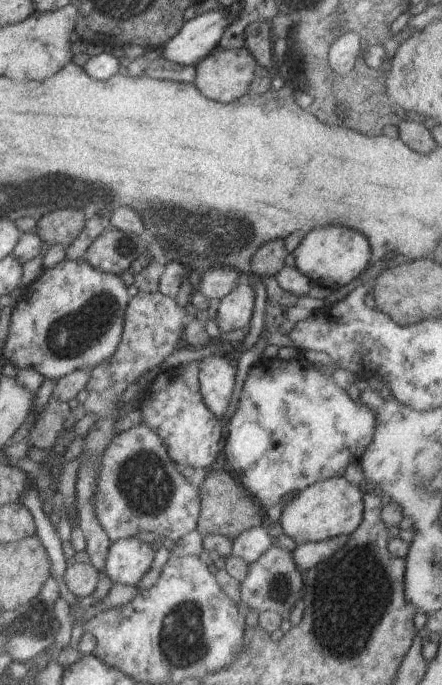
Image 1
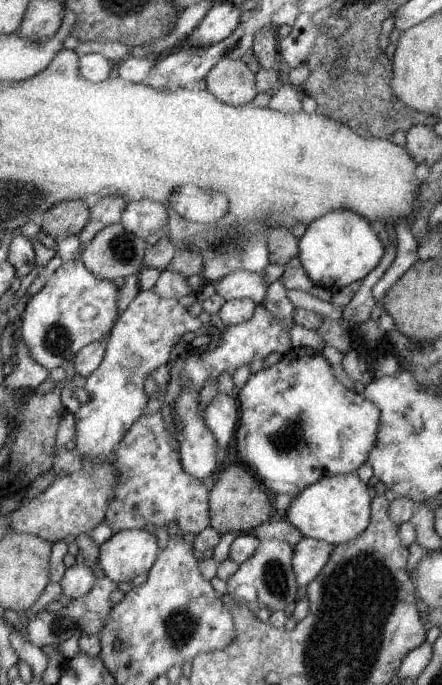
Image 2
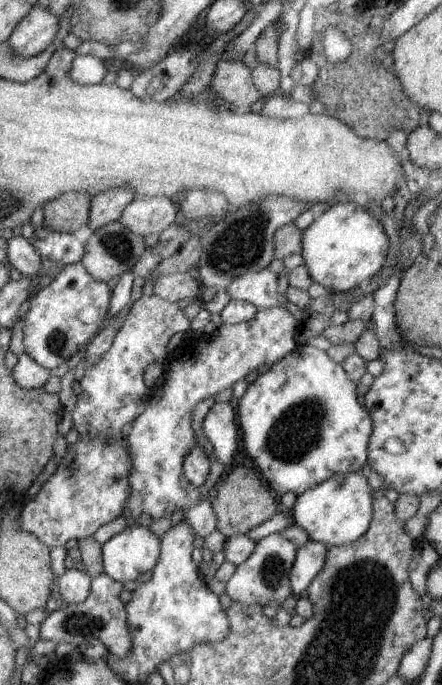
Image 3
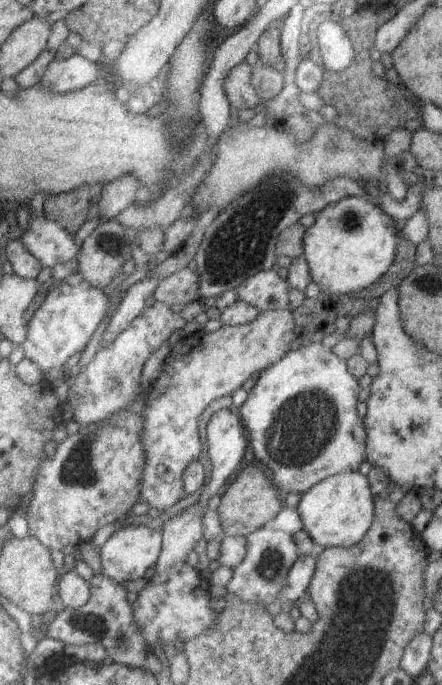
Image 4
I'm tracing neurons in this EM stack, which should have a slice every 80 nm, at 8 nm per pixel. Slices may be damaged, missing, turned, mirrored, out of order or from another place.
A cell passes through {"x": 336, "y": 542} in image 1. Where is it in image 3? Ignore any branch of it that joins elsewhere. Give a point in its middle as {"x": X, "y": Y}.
{"x": 309, "y": 559}

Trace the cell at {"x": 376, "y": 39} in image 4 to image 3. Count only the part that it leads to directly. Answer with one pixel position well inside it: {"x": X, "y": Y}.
{"x": 418, "y": 6}

